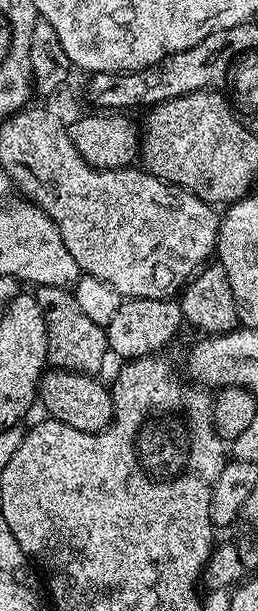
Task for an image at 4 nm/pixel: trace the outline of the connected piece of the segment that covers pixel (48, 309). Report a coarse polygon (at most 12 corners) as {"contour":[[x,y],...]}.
{"contour":[[36,287],[49,364],[99,376],[107,330],[68,287]]}

